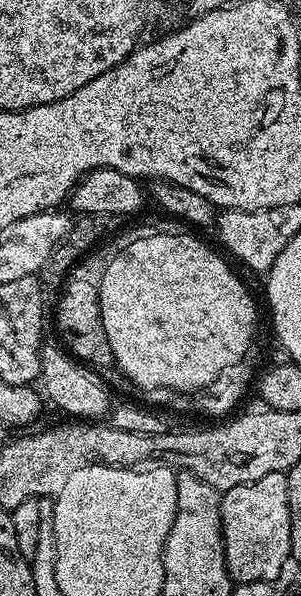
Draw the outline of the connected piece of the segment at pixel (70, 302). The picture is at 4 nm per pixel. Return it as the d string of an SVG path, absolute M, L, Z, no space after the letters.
M93 249L84 255L71 270L68 279L64 281L64 289L58 295L56 306L56 330L60 333L59 341L63 349L67 350L73 358L93 367L113 365L110 340L106 336L106 328L102 324L100 311L100 289L102 276L106 276L109 251Z

